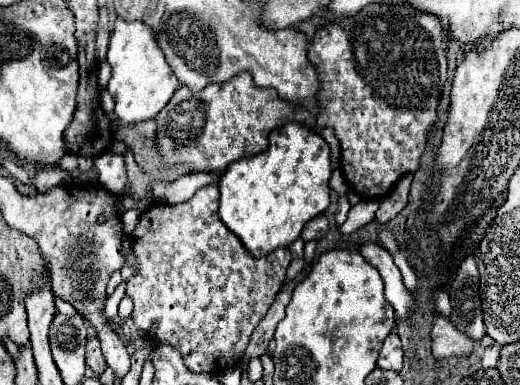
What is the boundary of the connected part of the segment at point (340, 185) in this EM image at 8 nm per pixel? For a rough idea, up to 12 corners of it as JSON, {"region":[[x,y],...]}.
{"region":[[333,170],[329,186],[345,196],[349,184],[345,182],[341,170]]}

